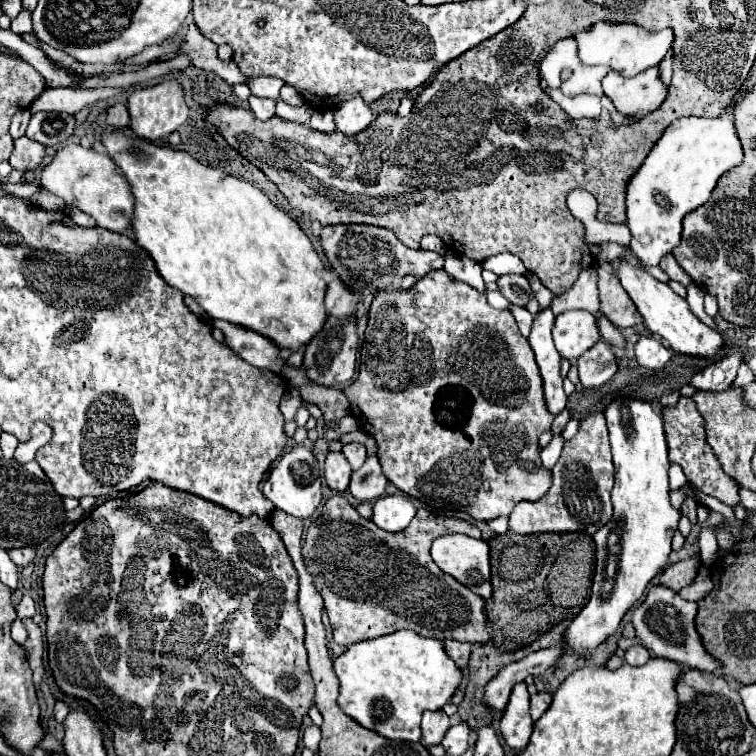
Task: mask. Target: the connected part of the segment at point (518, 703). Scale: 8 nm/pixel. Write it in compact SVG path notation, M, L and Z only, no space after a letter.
M518 683L512 689L510 701L500 719L500 733L512 749L524 749L532 735L534 721L530 717L528 699L530 699L530 695L526 691L526 683Z

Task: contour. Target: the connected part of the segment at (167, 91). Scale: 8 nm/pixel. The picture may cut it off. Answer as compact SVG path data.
M166 79L160 85L138 89L128 97L130 111L130 127L148 141L166 139L172 131L176 131L188 119L188 105L184 99L186 91L178 79Z

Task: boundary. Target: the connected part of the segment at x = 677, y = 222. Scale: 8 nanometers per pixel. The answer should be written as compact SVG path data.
M730 109L712 119L682 117L662 133L626 191L626 225L632 231L629 246L643 265L658 266L660 259L680 243L684 215L704 205L718 179L742 159L744 151Z

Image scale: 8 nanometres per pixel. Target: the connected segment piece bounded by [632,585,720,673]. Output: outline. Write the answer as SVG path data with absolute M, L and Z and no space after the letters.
M664 585L650 587L644 603L632 611L632 623L636 627L636 635L642 641L646 649L650 649L654 655L672 659L676 663L682 663L686 667L694 667L700 671L716 671L720 669L720 663L716 659L710 659L706 651L702 651L702 643L698 643L698 633L694 631L694 615L696 611L678 611L678 593Z

